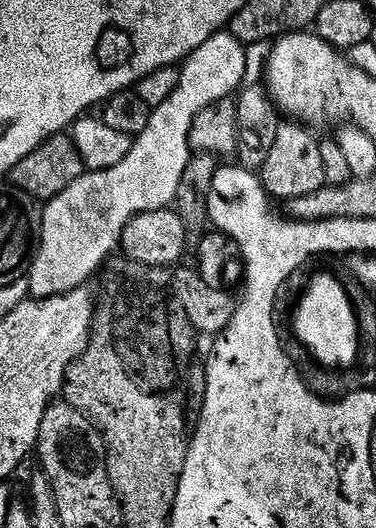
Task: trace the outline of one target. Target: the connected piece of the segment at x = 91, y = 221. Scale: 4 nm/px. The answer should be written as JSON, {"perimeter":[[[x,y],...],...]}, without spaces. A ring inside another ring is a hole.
{"perimeter":[[[221,29],[217,31],[215,35],[211,35],[211,37],[202,45],[198,45],[198,49],[194,49],[189,53],[187,59],[183,60],[182,66],[180,67],[178,89],[174,89],[173,95],[166,101],[162,101],[162,105],[152,108],[150,125],[146,125],[146,129],[141,135],[135,136],[130,153],[126,153],[126,157],[122,161],[118,161],[118,165],[114,165],[114,169],[106,169],[105,171],[88,171],[83,177],[81,177],[81,179],[74,181],[74,185],[70,185],[70,189],[58,193],[58,197],[47,200],[46,206],[43,208],[44,220],[42,221],[42,229],[40,230],[40,246],[36,249],[36,260],[32,262],[32,269],[26,276],[31,298],[49,299],[55,295],[64,295],[67,291],[74,290],[75,287],[85,286],[85,284],[89,282],[87,279],[90,278],[92,274],[95,276],[97,272],[107,264],[113,252],[119,248],[122,233],[126,229],[126,225],[132,218],[134,218],[134,216],[141,215],[142,213],[150,213],[151,211],[163,211],[171,208],[173,204],[175,204],[176,194],[178,193],[178,184],[182,181],[182,173],[186,173],[188,160],[191,159],[194,154],[192,146],[188,144],[190,141],[190,125],[194,121],[194,117],[198,117],[198,113],[202,113],[202,109],[206,109],[215,103],[220,103],[223,99],[235,96],[237,92],[241,90],[244,82],[244,74],[246,73],[247,53],[245,48],[245,44],[236,40],[236,38],[234,38],[227,30]]]}

